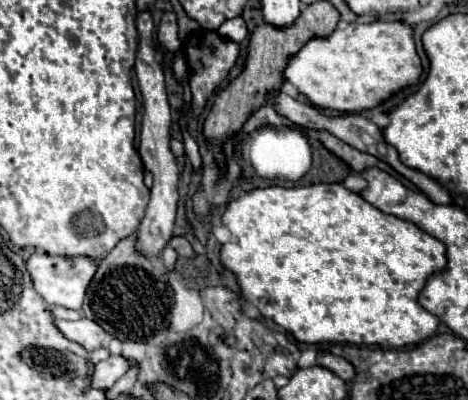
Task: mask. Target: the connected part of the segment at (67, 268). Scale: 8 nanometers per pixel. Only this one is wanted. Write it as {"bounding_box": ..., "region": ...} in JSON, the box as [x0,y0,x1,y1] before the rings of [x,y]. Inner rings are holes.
{"bounding_box":[28,251,96,309],"region":[[[34,251],[28,259],[28,271],[32,275],[34,281],[34,289],[52,305],[62,305],[66,309],[82,309],[82,301],[86,295],[86,289],[96,273],[96,261],[88,259],[88,257],[74,257],[74,259],[66,259],[66,257],[52,257],[46,255],[42,251]]]}

